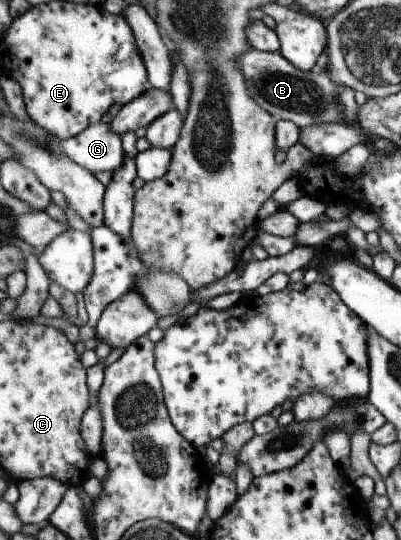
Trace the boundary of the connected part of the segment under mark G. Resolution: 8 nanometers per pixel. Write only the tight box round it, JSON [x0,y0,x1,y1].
[53,123,127,173]

